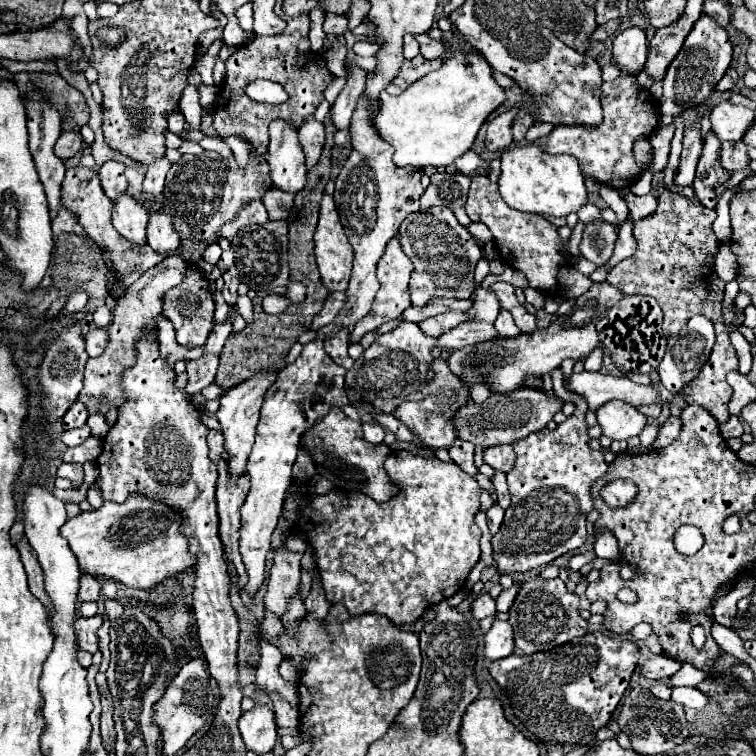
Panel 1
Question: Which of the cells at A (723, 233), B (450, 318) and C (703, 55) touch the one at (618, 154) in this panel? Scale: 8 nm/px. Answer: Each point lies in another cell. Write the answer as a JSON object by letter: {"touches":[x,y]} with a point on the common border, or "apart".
{"A":"apart","B":"apart","C":{"touches":[659,108]}}

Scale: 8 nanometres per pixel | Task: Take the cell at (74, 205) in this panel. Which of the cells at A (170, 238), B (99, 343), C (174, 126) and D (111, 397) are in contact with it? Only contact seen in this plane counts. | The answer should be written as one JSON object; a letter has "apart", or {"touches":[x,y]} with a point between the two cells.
{"A":{"touches":[154,250]},"B":"apart","C":"apart","D":{"touches":[148,270]}}

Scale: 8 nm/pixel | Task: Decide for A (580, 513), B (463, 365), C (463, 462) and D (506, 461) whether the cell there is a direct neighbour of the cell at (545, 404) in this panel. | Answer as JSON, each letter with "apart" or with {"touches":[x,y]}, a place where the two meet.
{"A":{"touches":[529,435]},"B":{"touches":[508,392]},"C":{"touches":[466,440]},"D":{"touches":[498,444]}}

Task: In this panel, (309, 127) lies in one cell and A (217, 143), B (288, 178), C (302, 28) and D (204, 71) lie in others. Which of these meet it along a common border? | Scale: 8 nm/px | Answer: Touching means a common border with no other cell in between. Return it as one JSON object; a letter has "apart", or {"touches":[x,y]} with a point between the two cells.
{"A":"apart","B":{"touches":[302,149]},"C":{"touches":[304,120]},"D":"apart"}

